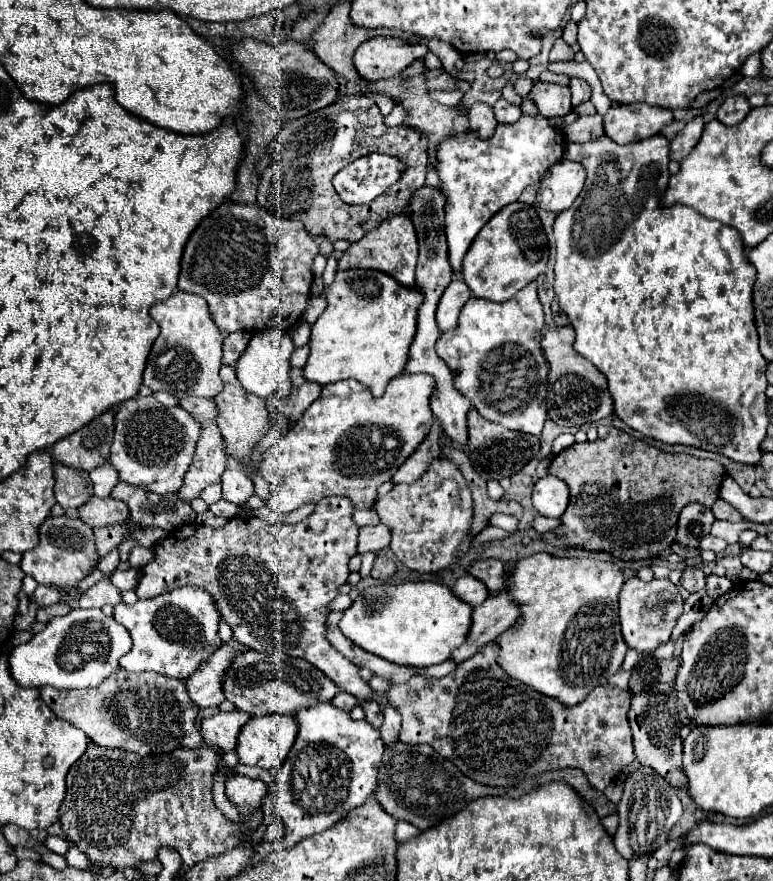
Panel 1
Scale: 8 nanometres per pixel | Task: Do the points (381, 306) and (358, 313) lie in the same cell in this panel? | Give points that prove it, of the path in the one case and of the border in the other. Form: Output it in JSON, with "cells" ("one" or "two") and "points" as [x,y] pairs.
{"cells":"one","points":[[370,308]]}

